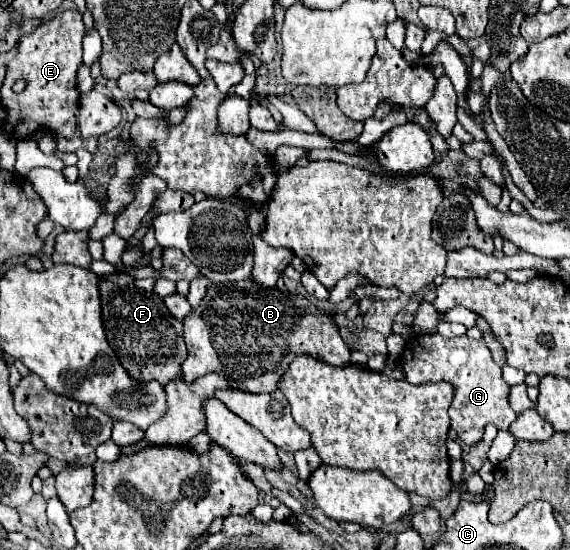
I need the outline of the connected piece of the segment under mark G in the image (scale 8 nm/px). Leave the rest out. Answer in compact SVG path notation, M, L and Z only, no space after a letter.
M414 335L408 341L400 363L406 373L406 381L412 385L446 381L454 387L450 427L466 445L476 445L482 439L488 423L496 425L500 431L506 431L516 421L516 413L508 403L510 385L502 379L502 369L494 363L484 339L474 341L466 335L452 339L444 339L442 335Z

